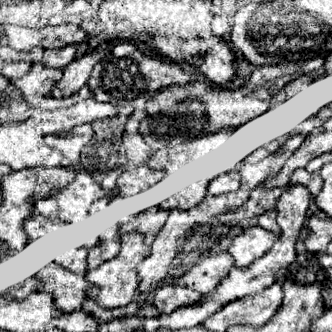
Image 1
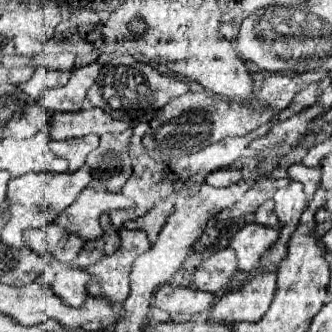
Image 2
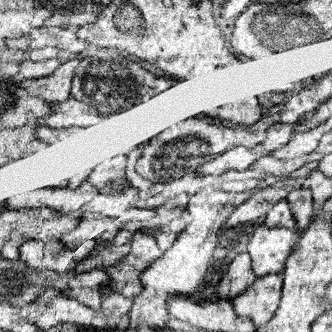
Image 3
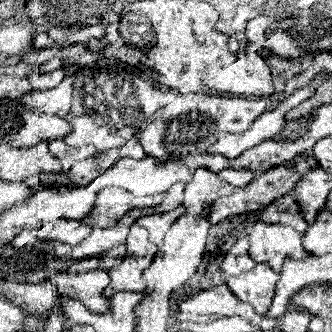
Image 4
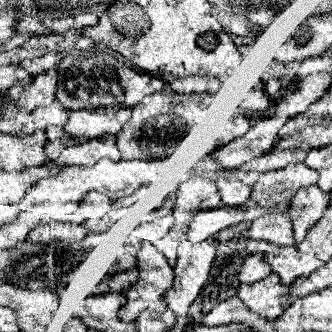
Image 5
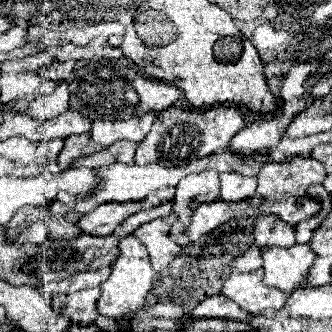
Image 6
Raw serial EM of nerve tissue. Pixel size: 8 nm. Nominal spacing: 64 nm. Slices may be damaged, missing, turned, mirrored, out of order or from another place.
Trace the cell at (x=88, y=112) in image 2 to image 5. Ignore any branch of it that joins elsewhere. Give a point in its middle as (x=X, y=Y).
(x=80, y=123)

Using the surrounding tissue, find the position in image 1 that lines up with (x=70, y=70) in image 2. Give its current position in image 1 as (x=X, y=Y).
(x=66, y=62)

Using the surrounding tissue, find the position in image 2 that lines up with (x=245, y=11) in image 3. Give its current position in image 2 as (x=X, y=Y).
(x=256, y=14)

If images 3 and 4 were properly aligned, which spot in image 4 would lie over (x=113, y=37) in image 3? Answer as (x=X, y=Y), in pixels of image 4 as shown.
(x=118, y=47)

